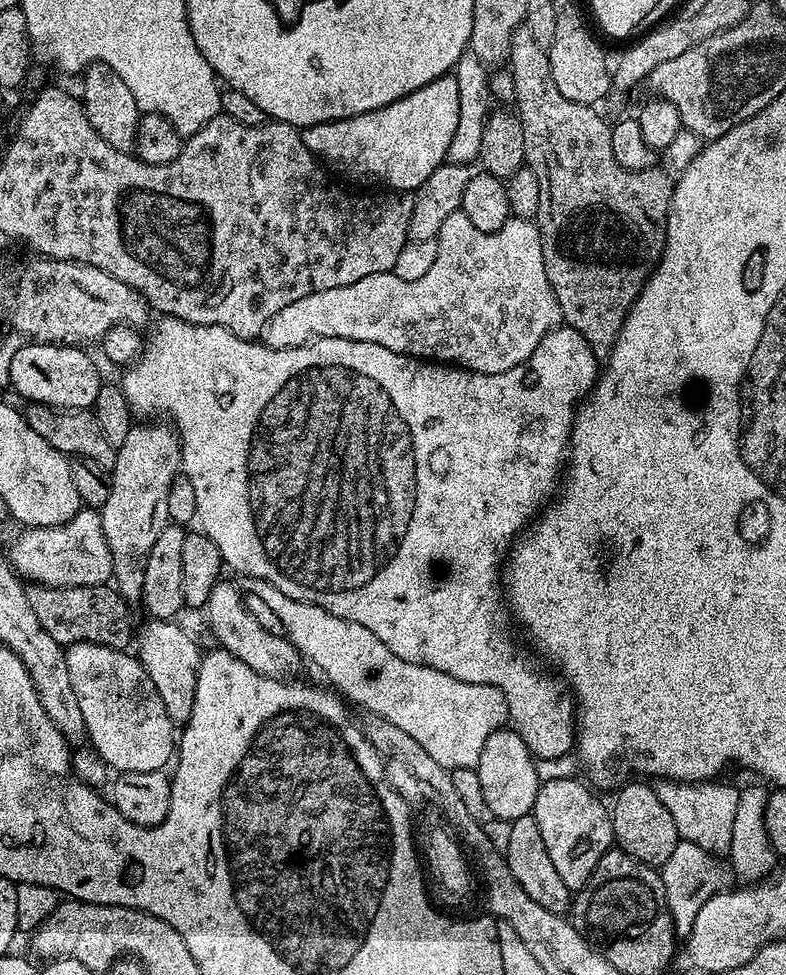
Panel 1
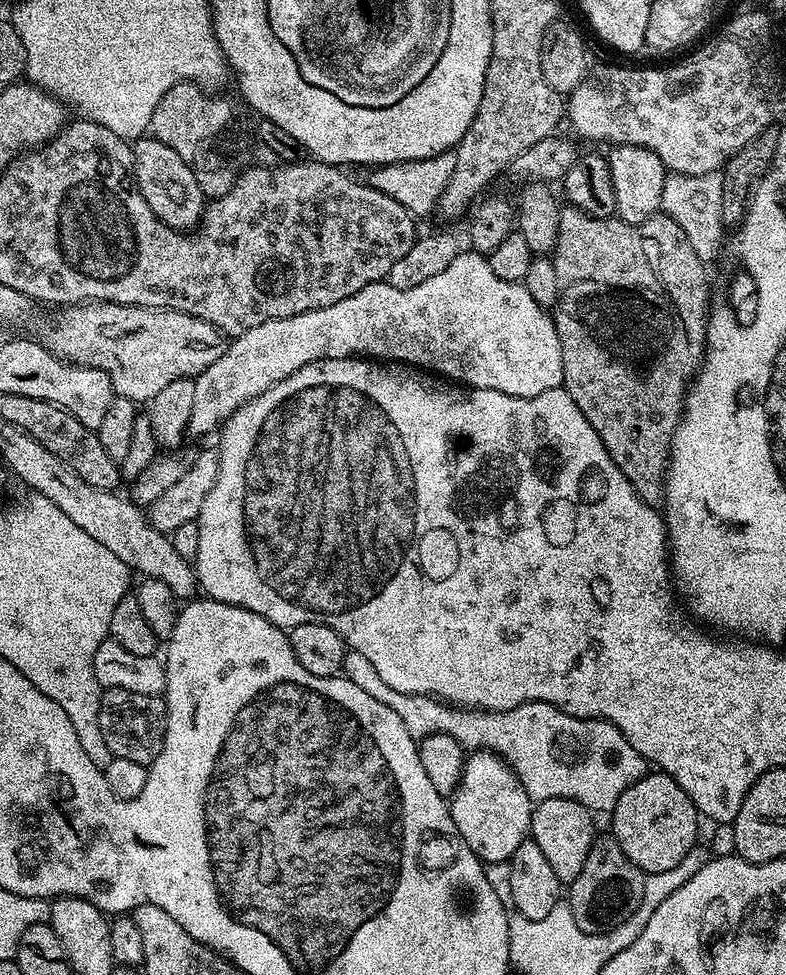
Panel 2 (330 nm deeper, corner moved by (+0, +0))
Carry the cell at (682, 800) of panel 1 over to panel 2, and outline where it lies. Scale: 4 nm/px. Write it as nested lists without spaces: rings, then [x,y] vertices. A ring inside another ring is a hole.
[[[351,650],[344,653],[342,675],[344,679],[354,682],[354,686],[366,690],[370,698],[378,698],[378,702],[390,706],[390,710],[394,710],[394,714],[402,718],[402,726],[406,726],[406,730],[413,738],[441,732],[450,734],[450,738],[457,740],[465,750],[487,750],[496,753],[515,772],[529,800],[533,802],[561,796],[586,806],[593,813],[608,814],[618,802],[620,795],[631,784],[641,780],[650,768],[649,761],[645,760],[642,754],[638,754],[638,750],[634,750],[634,746],[630,746],[624,735],[607,720],[580,720],[541,700],[529,700],[528,703],[505,712],[485,712],[453,706],[437,700],[434,696],[411,696],[386,686],[386,682],[378,678],[374,666],[370,666],[369,660],[363,654]]]

